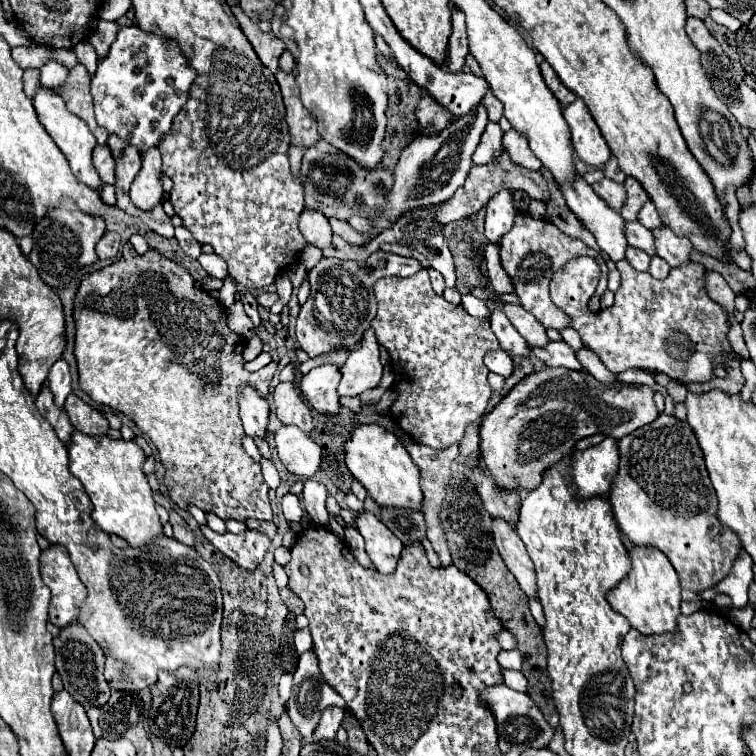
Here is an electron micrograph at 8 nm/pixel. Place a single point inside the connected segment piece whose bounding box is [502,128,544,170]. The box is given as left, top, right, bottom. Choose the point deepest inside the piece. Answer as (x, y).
(515, 145)

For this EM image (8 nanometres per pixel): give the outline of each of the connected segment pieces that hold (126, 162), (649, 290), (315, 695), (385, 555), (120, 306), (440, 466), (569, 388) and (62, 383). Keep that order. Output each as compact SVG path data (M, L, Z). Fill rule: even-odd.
M114 134L108 138L108 146L112 150L112 156L116 160L116 196L118 196L118 208L124 210L126 214L144 218L142 210L132 206L130 196L128 196L128 188L134 180L134 176L140 170L140 150L136 150L136 146L128 146L128 142L116 138Z
M582 256L566 262L550 280L550 298L570 318L570 326L580 334L582 344L598 354L600 362L614 374L640 368L664 372L684 384L708 382L714 376L712 368L722 366L722 358L732 348L726 338L728 316L706 294L704 266L686 262L684 266L672 268L664 280L634 270L628 260L620 260L616 266L622 284L616 290L614 304L600 312L588 310L588 300L600 278L600 268L592 258Z
M308 650L300 656L298 668L294 672L292 696L286 702L288 714L304 738L312 736L320 720L320 712L326 706L340 706L342 710L348 710L340 694L336 694L322 678L316 654Z
M362 512L356 518L356 528L366 540L366 552L374 568L382 574L392 574L392 570L396 570L404 544L370 512Z
M126 242L118 262L80 280L74 296L74 324L74 356L80 388L94 402L128 416L156 444L160 462L166 468L164 484L172 502L180 508L188 504L200 506L204 512L214 512L222 520L272 520L268 484L262 478L260 464L242 448L244 432L238 418L238 388L240 384L252 384L266 396L276 362L270 362L256 374L244 370L242 350L246 340L228 328L224 306L218 300L200 290L182 266L164 258L160 252L148 250L138 256L132 244Z
M398 437L405 445L408 454L412 456L414 464L420 468L420 478L422 478L422 494L424 494L424 506L422 506L422 512L424 518L426 518L426 536L434 548L434 552L440 556L440 562L442 566L446 568L450 564L450 552L448 552L448 546L446 546L446 540L444 540L444 530L440 526L440 518L438 518L438 512L440 512L440 506L442 506L442 500L446 496L446 488L448 488L448 482L450 482L450 464L452 460L458 456L458 446L448 446L444 450L432 450L430 446L422 446L422 444L414 444L409 442L408 439Z
M542 368L522 378L482 420L480 450L496 484L510 490L534 490L542 474L562 460L580 438L604 434L614 440L658 418L654 390L636 384L602 384L588 372Z
M62 358L50 368L50 374L48 374L48 388L50 388L52 394L54 394L56 406L62 408L66 396L68 396L70 390L72 390L70 370L68 370L68 364L66 364Z

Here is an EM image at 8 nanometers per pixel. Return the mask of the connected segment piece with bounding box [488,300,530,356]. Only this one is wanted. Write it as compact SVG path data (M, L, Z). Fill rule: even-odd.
M488 300L488 310L492 310L492 316L488 318L490 320L490 326L500 342L500 346L510 354L510 356L524 356L524 354L530 354L528 350L528 344L524 342L524 338L518 334L518 330L510 324L510 320L506 318L504 310L502 310L502 304L498 300Z

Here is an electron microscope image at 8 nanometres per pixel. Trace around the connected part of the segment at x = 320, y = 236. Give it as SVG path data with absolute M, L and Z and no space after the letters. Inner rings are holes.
M304 208L300 214L300 220L298 220L298 228L308 244L312 244L316 248L330 246L332 230L330 230L328 218L324 214L320 214L318 210Z

